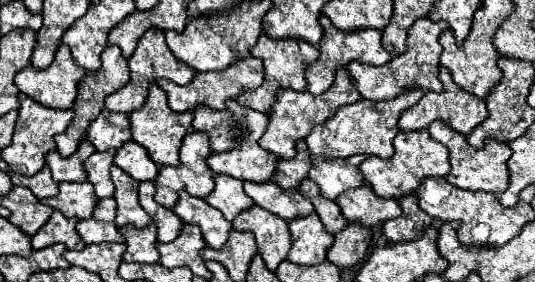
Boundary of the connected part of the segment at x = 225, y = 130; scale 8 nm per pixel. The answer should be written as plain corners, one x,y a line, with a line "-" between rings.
199,105
193,109
191,125
195,131
203,131
209,135
213,153
223,153
235,147
235,141
229,133
229,119
231,119
231,113
227,111
215,111
207,105

